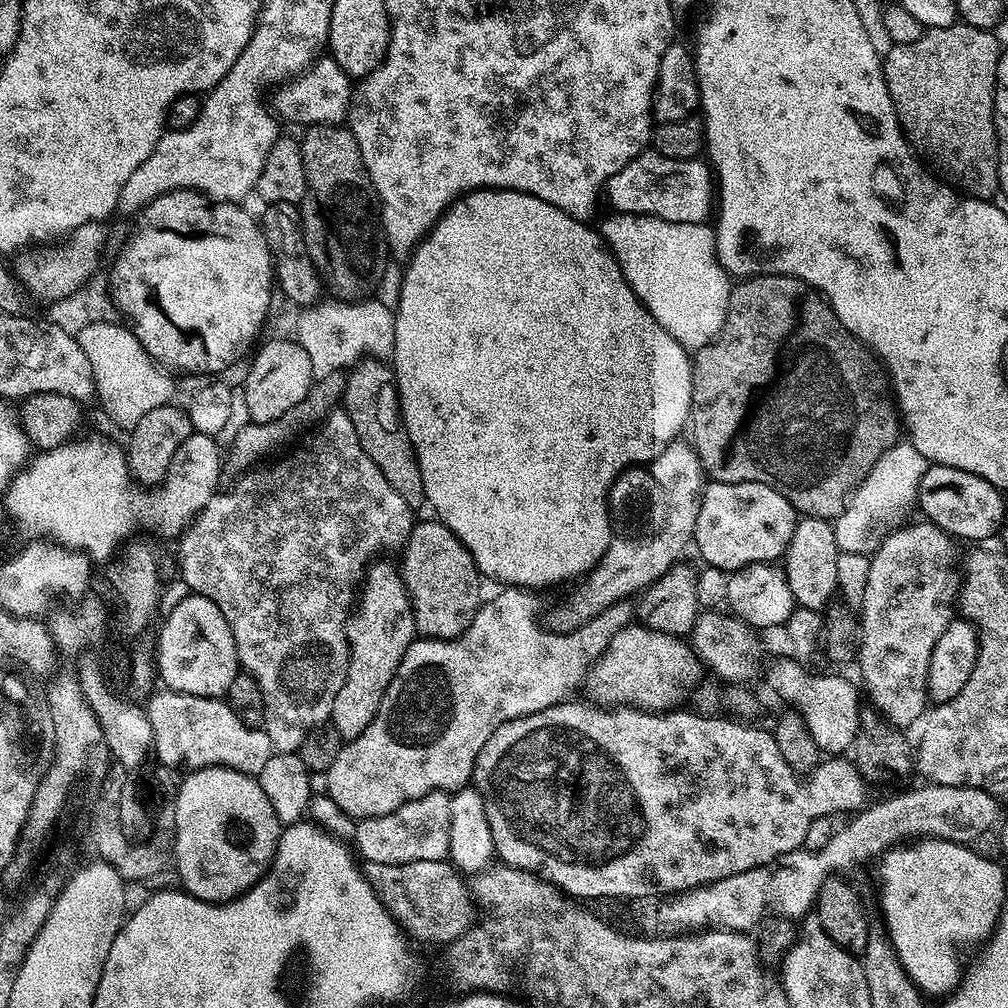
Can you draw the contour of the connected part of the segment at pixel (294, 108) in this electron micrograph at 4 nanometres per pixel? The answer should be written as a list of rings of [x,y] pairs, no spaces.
[[[324,54],[299,76],[293,76],[291,80],[279,85],[271,93],[270,104],[275,115],[281,121],[289,120],[292,124],[300,124],[299,126],[343,125],[348,114],[348,108],[352,105],[353,87],[353,77],[345,74],[342,66],[338,66],[338,62],[334,62],[332,55]]]

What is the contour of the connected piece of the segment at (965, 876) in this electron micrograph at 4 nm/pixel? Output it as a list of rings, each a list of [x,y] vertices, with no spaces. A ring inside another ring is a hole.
[[[916,838],[903,846],[892,846],[879,857],[880,865],[876,868],[876,888],[880,891],[880,916],[882,927],[888,933],[888,941],[892,944],[892,950],[896,955],[898,962],[905,975],[912,980],[912,983],[920,990],[921,993],[929,997],[940,996],[951,993],[956,985],[962,979],[962,964],[960,968],[960,948],[970,948],[976,942],[981,943],[984,937],[991,935],[996,929],[996,921],[1000,919],[1000,908],[1006,902],[1004,896],[1004,870],[995,864],[992,860],[987,860],[984,856],[979,856],[975,852],[975,847],[967,844],[956,844],[953,840],[937,840],[935,838]]]

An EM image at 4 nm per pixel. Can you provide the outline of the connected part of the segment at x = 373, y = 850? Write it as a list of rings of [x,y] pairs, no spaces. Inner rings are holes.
[[[446,792],[422,794],[390,814],[366,818],[355,825],[354,848],[367,862],[405,864],[406,862],[434,862],[449,859],[450,802]]]

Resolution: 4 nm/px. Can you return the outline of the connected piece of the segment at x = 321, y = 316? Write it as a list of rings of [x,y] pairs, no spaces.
[[[324,298],[301,311],[304,313],[296,320],[294,336],[302,350],[310,354],[313,381],[326,378],[326,374],[334,374],[349,366],[355,366],[369,354],[382,361],[391,357],[396,318],[389,305],[387,308],[382,301],[376,299],[335,302],[333,299]]]

